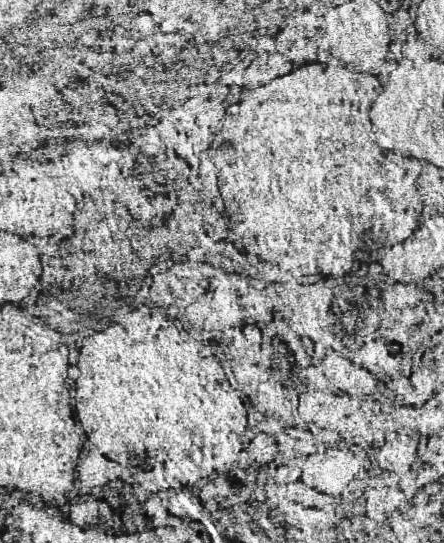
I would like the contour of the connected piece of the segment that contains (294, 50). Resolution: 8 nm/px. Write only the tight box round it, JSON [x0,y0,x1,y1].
[288,38,318,66]

